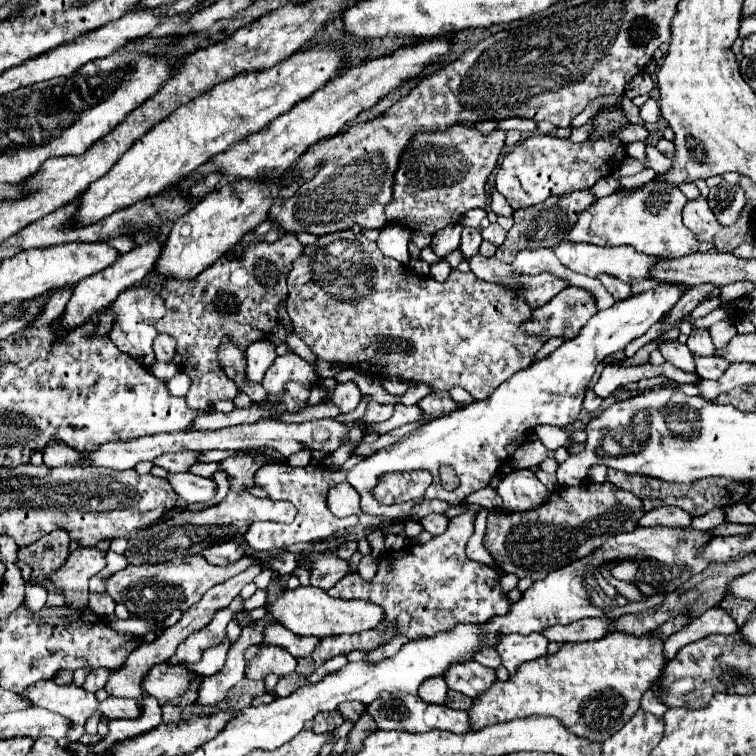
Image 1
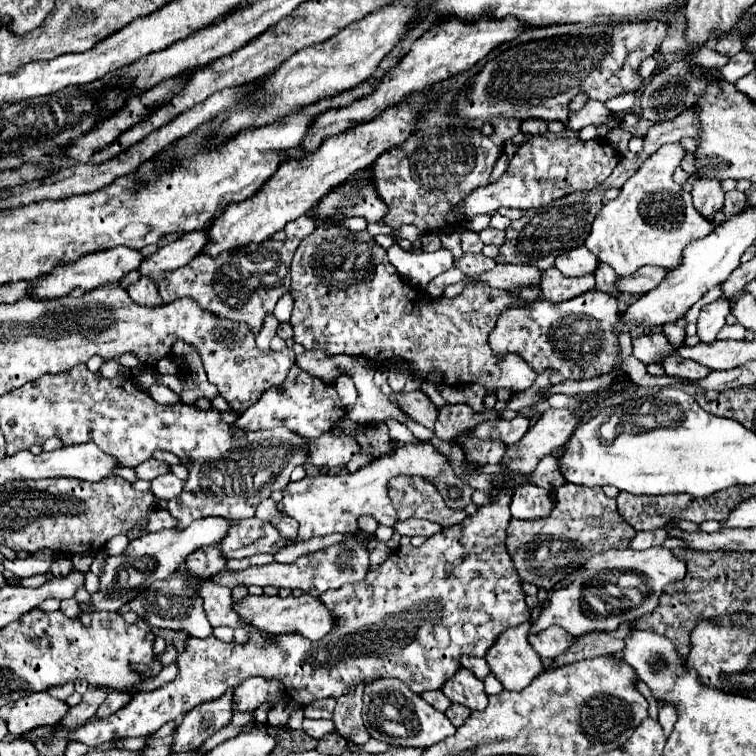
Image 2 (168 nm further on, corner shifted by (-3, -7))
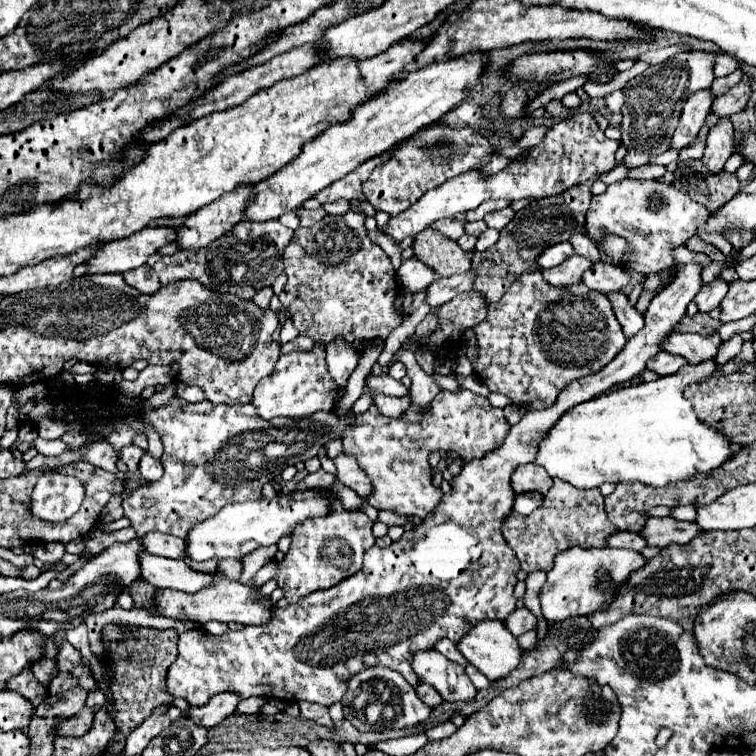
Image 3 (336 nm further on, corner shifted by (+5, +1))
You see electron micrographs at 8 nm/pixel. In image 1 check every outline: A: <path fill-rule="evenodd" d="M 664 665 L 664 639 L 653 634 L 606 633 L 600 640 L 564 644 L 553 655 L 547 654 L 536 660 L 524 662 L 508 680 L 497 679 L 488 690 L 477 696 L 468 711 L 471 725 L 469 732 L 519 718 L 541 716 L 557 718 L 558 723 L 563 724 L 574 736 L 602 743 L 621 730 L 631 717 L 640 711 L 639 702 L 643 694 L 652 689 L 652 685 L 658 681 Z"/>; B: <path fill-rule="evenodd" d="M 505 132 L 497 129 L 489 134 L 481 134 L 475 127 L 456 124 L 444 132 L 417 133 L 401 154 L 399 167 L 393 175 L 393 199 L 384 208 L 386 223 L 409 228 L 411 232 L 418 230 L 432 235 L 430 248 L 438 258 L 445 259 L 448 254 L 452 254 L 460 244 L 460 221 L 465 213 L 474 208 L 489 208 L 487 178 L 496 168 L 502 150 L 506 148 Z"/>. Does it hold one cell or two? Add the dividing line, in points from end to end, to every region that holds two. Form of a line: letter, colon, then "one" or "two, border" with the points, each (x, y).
A: one
B: two, border (459, 223), (450, 224), (432, 235)

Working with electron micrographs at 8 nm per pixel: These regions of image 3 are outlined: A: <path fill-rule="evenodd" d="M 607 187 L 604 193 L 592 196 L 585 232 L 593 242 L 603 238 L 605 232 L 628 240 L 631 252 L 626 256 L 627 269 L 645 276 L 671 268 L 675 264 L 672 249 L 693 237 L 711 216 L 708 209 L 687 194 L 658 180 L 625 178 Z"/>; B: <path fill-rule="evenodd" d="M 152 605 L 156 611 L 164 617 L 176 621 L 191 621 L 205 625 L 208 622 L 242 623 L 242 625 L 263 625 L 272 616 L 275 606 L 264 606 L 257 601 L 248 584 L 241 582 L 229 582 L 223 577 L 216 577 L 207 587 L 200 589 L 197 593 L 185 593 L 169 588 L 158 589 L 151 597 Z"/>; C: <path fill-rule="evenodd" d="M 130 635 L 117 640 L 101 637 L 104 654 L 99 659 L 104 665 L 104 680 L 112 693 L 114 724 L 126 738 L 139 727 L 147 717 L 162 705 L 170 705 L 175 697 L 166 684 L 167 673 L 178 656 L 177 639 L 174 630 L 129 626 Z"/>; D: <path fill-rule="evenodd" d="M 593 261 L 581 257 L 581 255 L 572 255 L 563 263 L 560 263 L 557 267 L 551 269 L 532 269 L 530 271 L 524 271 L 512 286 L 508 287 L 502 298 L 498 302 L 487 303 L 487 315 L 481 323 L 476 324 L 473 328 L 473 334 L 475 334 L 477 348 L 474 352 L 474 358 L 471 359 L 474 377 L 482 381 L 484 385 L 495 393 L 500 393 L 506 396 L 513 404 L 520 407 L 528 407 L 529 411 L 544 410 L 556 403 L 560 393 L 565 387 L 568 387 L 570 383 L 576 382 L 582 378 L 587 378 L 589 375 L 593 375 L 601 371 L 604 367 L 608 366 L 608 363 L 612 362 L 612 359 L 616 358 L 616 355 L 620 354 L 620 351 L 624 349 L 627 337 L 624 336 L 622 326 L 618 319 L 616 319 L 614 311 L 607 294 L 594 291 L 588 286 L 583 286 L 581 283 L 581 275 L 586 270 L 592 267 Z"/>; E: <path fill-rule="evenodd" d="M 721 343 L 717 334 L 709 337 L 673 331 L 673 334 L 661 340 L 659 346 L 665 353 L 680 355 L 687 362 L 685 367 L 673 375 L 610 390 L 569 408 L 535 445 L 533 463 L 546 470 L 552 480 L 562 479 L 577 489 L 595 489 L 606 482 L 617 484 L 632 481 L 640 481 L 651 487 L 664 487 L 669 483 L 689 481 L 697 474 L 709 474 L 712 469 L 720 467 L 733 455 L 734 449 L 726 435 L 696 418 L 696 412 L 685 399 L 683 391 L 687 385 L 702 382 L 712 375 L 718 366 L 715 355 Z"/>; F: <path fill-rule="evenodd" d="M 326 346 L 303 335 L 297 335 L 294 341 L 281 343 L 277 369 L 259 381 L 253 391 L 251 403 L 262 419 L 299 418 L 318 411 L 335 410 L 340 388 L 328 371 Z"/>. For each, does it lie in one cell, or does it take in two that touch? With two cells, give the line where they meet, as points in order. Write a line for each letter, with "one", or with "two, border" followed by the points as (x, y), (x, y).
A: one
B: one
C: one
D: two, border (543, 270), (541, 272), (542, 275), (551, 284), (568, 286), (580, 282)
E: two, border (714, 357), (711, 356), (706, 360), (696, 363), (687, 363)
F: two, border (315, 342), (305, 350), (291, 350), (281, 354)

